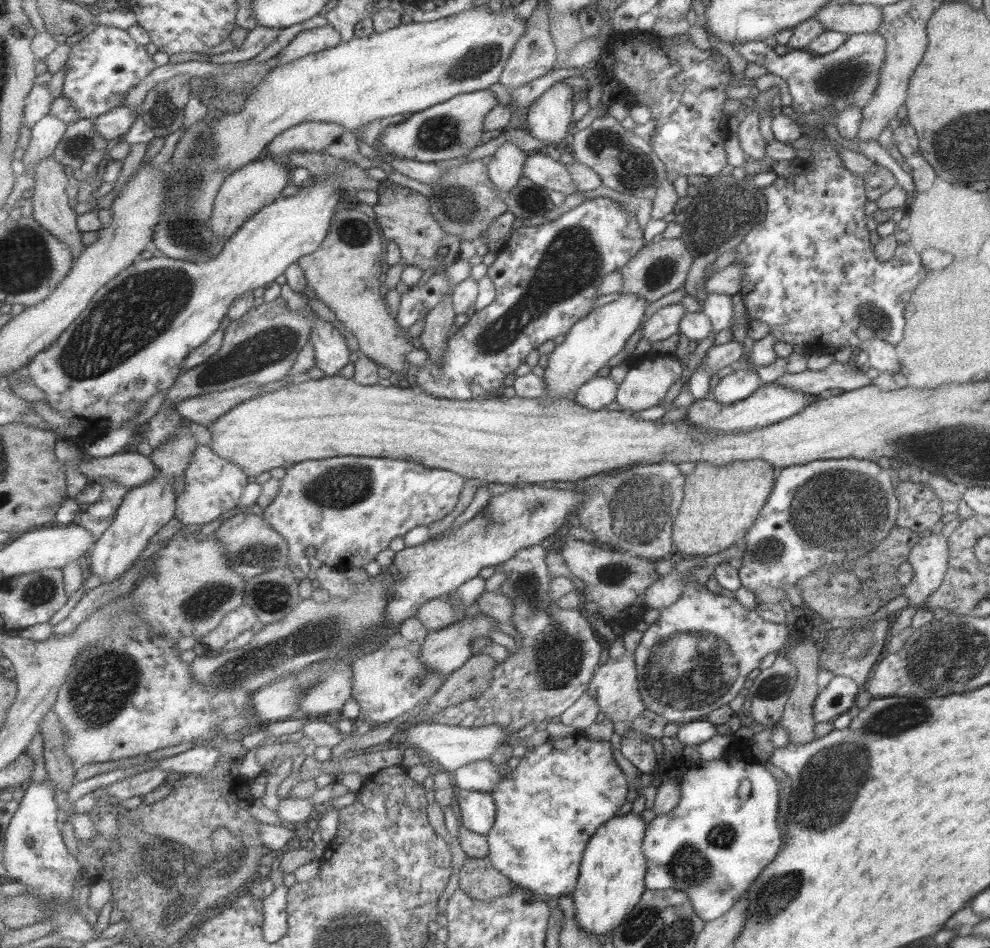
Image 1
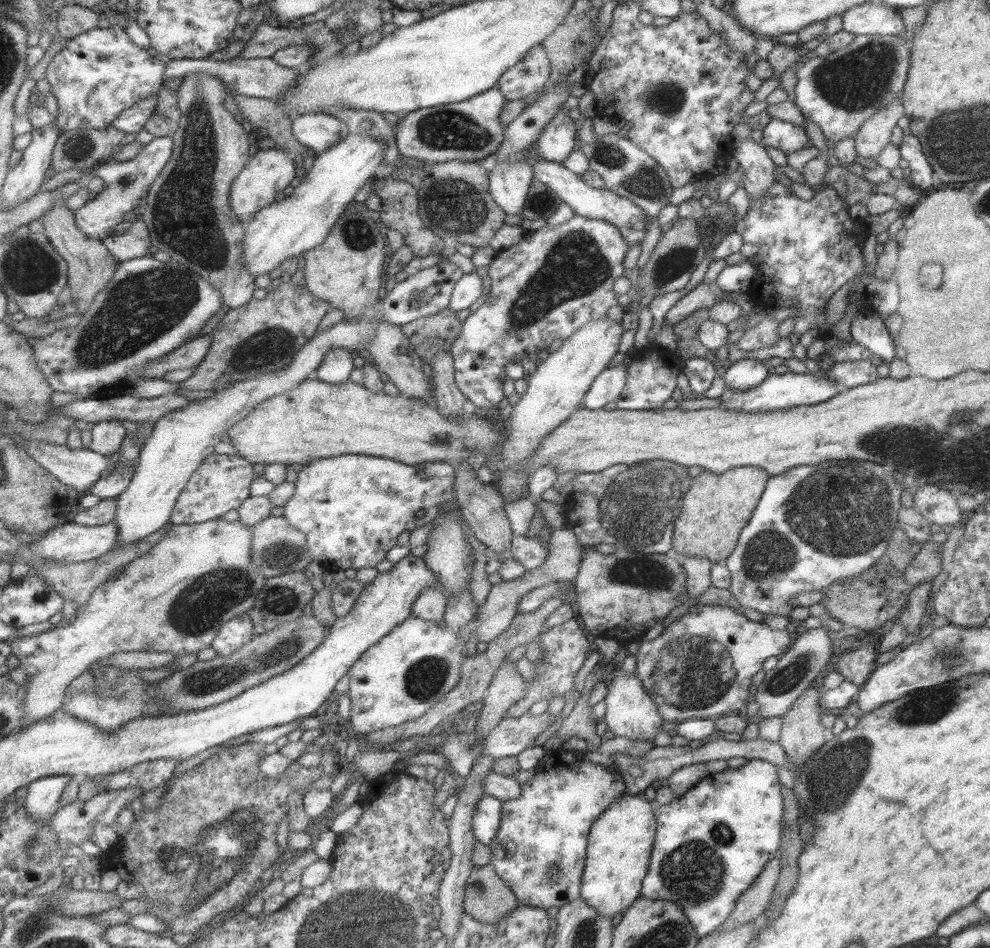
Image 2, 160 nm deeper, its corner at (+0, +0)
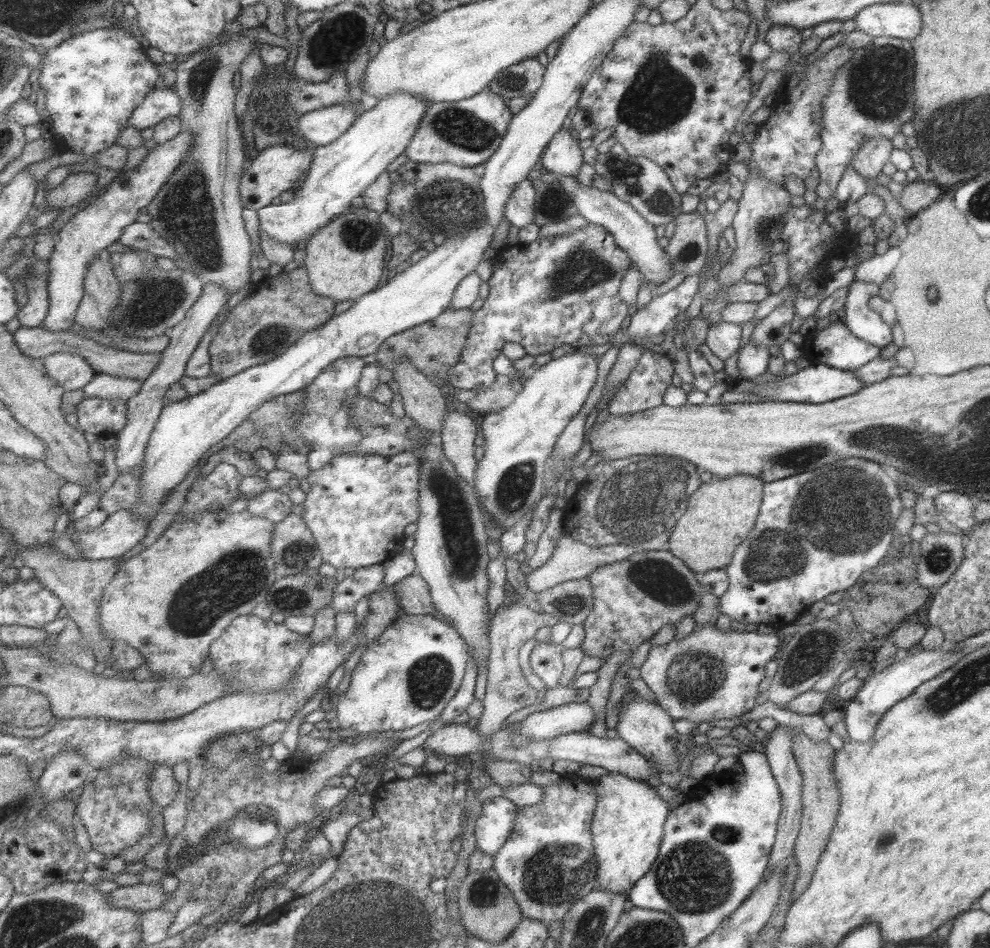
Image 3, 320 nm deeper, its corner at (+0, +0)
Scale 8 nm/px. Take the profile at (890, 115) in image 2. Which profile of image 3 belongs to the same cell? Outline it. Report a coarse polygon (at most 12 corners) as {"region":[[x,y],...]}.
{"region":[[873,137],[859,147],[850,166],[875,180],[889,163],[891,142]]}

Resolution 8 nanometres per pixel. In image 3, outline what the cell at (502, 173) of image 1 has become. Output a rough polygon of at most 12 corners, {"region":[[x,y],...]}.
{"region":[[524,179],[503,209],[518,229],[534,222],[535,190]]}

